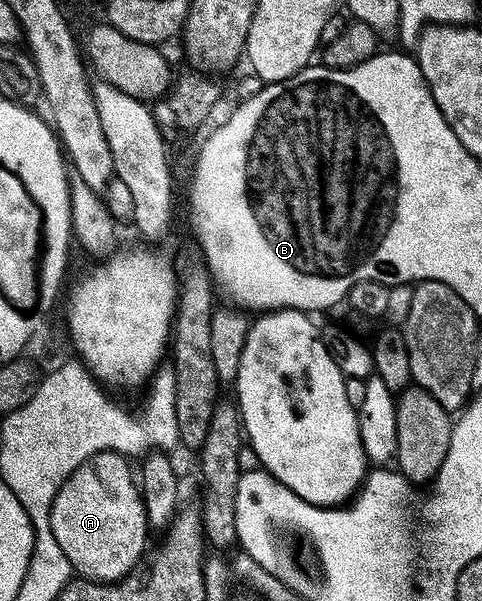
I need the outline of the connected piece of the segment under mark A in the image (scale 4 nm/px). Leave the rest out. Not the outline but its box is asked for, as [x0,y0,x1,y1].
[50,450,150,582]

